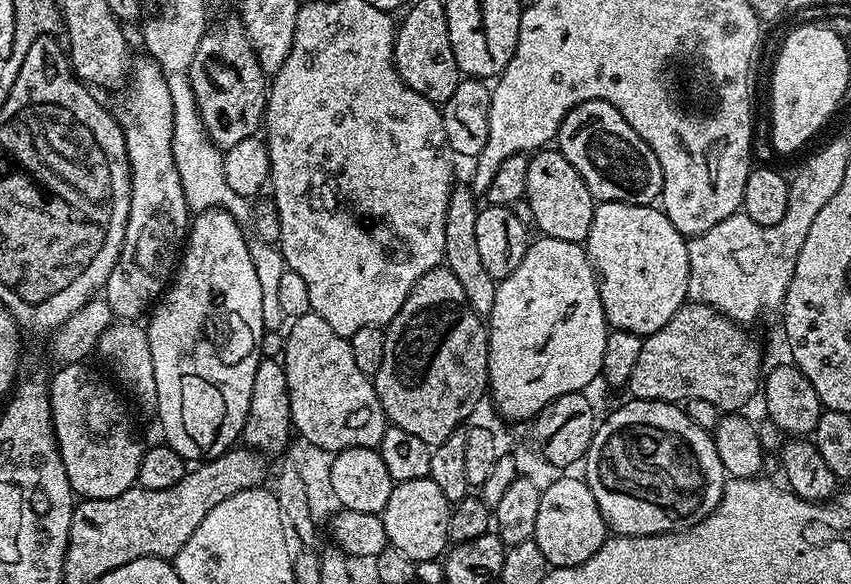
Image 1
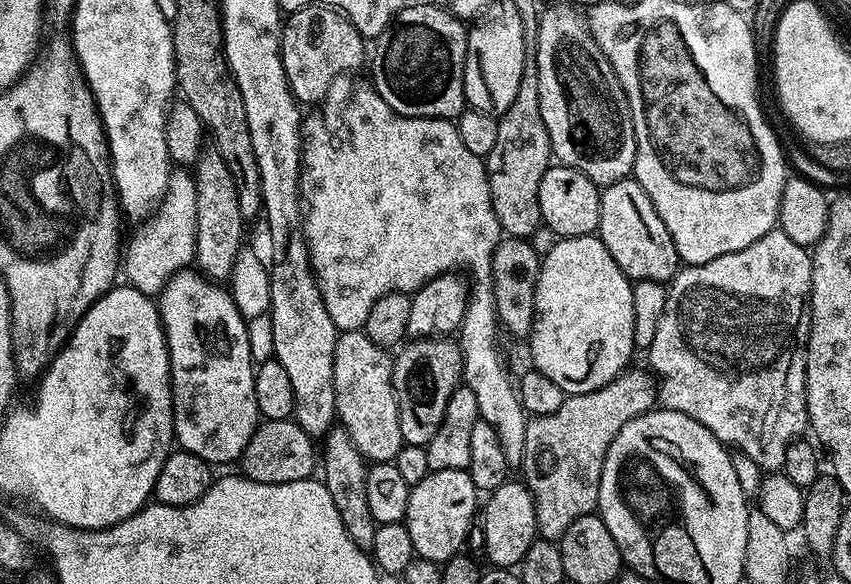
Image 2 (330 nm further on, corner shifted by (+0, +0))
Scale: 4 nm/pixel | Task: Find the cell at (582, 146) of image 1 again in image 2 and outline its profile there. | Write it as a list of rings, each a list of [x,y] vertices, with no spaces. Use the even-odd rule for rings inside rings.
[[[552,4],[540,16],[540,25],[536,28],[536,52],[534,58],[538,62],[538,90],[540,91],[540,109],[542,110],[542,122],[546,122],[546,130],[550,134],[552,143],[552,155],[561,164],[567,164],[569,168],[577,168],[580,172],[585,172],[598,186],[607,186],[619,180],[631,177],[636,167],[636,139],[634,138],[634,122],[632,121],[632,111],[628,105],[622,86],[614,74],[614,66],[604,56],[604,49],[600,47],[592,38],[592,25],[589,17],[584,16],[576,8],[571,8],[568,4]]]

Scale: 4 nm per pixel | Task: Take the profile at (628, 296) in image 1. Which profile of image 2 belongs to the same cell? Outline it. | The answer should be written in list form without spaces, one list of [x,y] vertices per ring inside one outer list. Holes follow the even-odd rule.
[[[625,178],[607,185],[600,193],[600,226],[598,235],[606,250],[610,250],[610,258],[618,262],[618,266],[629,280],[671,281],[681,263],[676,253],[674,242],[670,238],[670,230],[666,230],[666,222],[658,218],[658,210],[654,210],[654,202],[642,190],[635,178]]]

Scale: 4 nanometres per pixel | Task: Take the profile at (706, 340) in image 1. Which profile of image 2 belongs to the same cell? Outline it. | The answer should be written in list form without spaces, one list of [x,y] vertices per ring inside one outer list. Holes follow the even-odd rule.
[[[625,370],[606,386],[585,394],[582,398],[584,420],[578,421],[576,428],[556,416],[529,419],[522,473],[536,499],[536,530],[543,539],[559,542],[576,520],[597,511],[602,466],[610,442],[614,442],[626,422],[649,411],[650,400],[654,398],[653,377],[647,371],[632,371]]]

